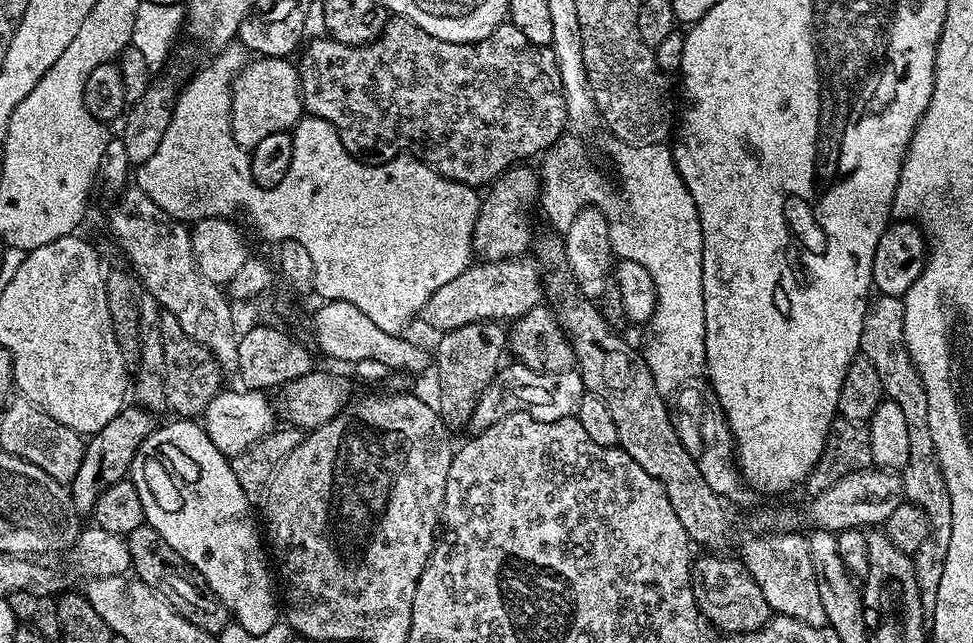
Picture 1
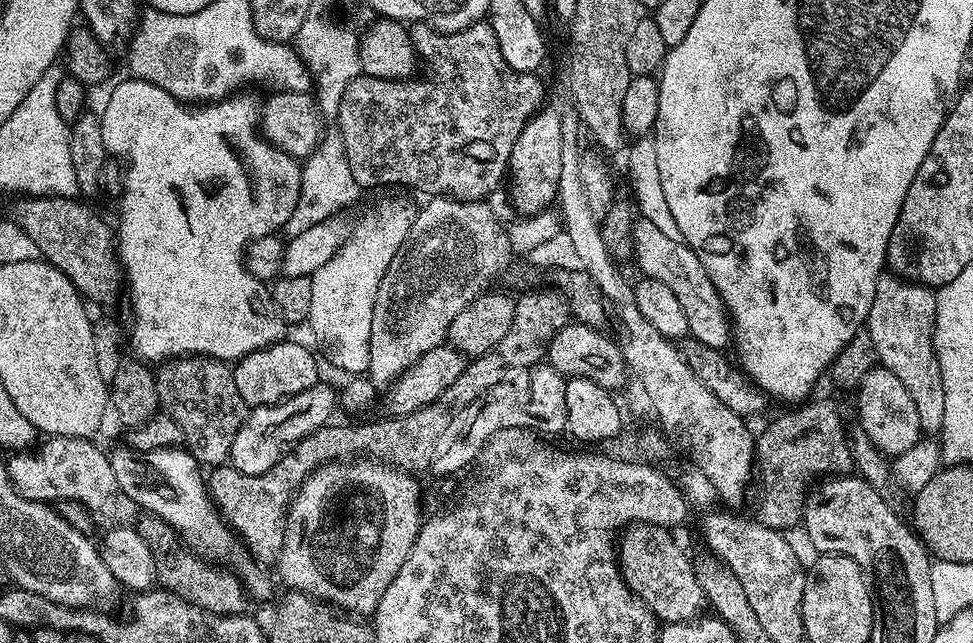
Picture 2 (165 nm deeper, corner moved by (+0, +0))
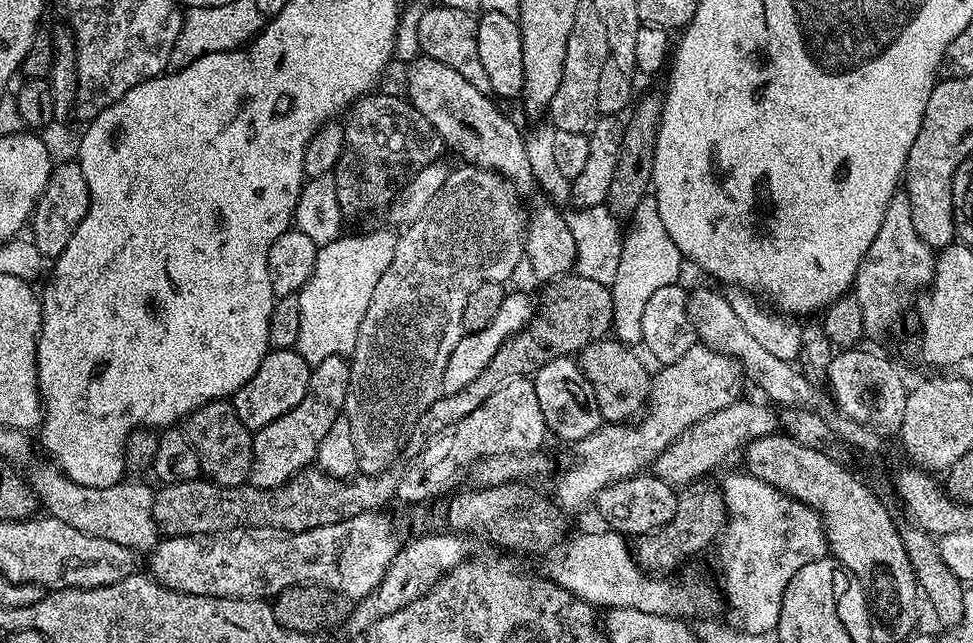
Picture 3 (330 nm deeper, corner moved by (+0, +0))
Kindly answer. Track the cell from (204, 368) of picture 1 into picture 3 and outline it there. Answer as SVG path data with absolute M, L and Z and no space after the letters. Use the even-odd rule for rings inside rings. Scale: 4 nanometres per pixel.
M227 399L212 400L204 404L197 412L192 412L183 421L182 431L188 437L189 442L200 459L200 471L213 484L223 488L239 488L249 483L252 475L252 437L246 426L242 426L242 418L234 410L234 406Z

